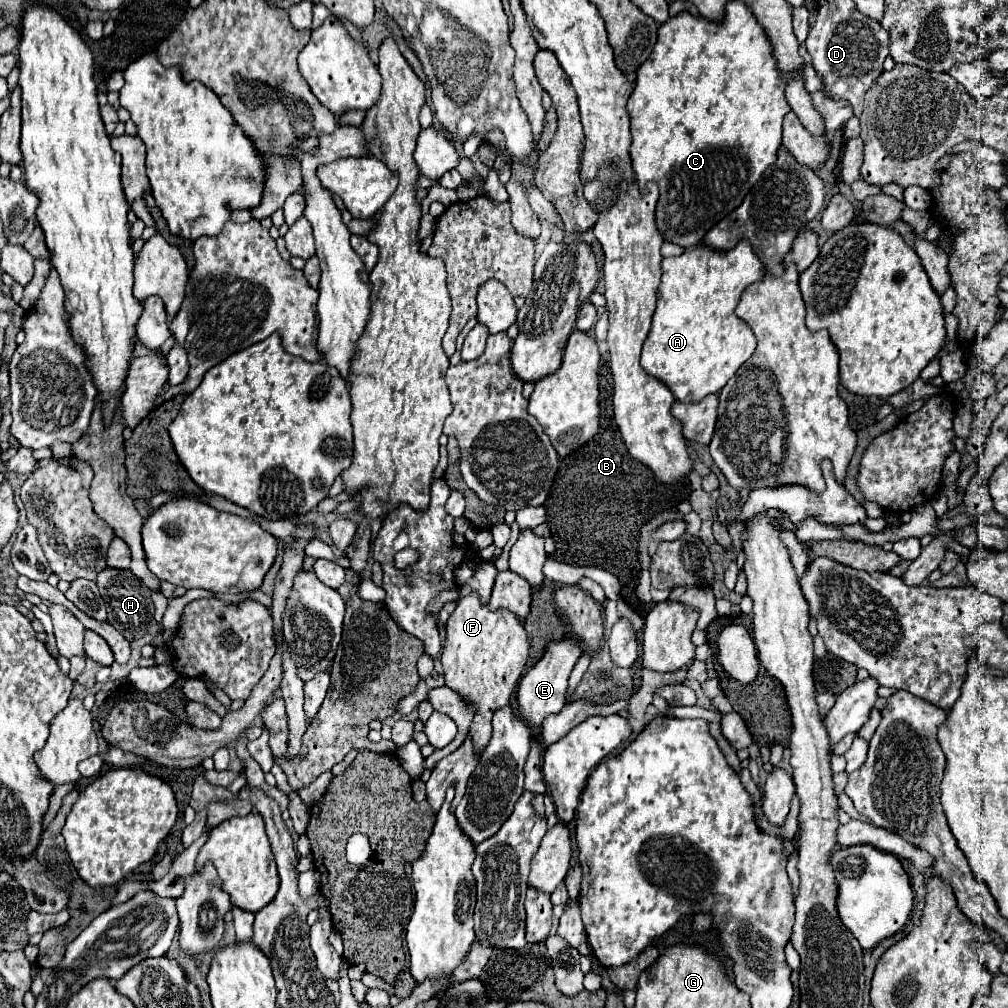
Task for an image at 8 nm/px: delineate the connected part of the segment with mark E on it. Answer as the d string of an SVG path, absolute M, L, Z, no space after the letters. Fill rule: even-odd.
M563 639L557 643L549 643L545 649L545 655L541 661L521 679L519 689L517 689L517 713L533 731L541 731L541 723L545 721L547 715L559 713L565 705L565 691L567 691L567 681L569 675L581 657L581 647L573 639Z

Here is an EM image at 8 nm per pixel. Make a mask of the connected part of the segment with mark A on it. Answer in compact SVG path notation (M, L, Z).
M741 239L729 251L715 251L707 245L697 245L695 249L683 251L679 257L663 259L661 271L663 279L657 289L657 307L649 337L645 339L641 353L641 365L651 377L667 383L677 401L701 401L705 395L721 391L725 383L735 375L735 371L755 353L757 339L747 323L735 315L735 307L745 287L761 281L767 271L761 259L757 259L757 253L753 251L749 239Z

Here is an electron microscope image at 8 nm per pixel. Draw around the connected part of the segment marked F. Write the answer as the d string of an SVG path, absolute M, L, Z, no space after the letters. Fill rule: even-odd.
M475 593L463 597L447 621L447 639L441 651L445 685L465 699L475 709L473 723L467 737L473 739L475 755L481 757L491 739L491 715L511 701L513 691L523 675L523 667L529 659L527 633L509 611L489 611L479 603Z

